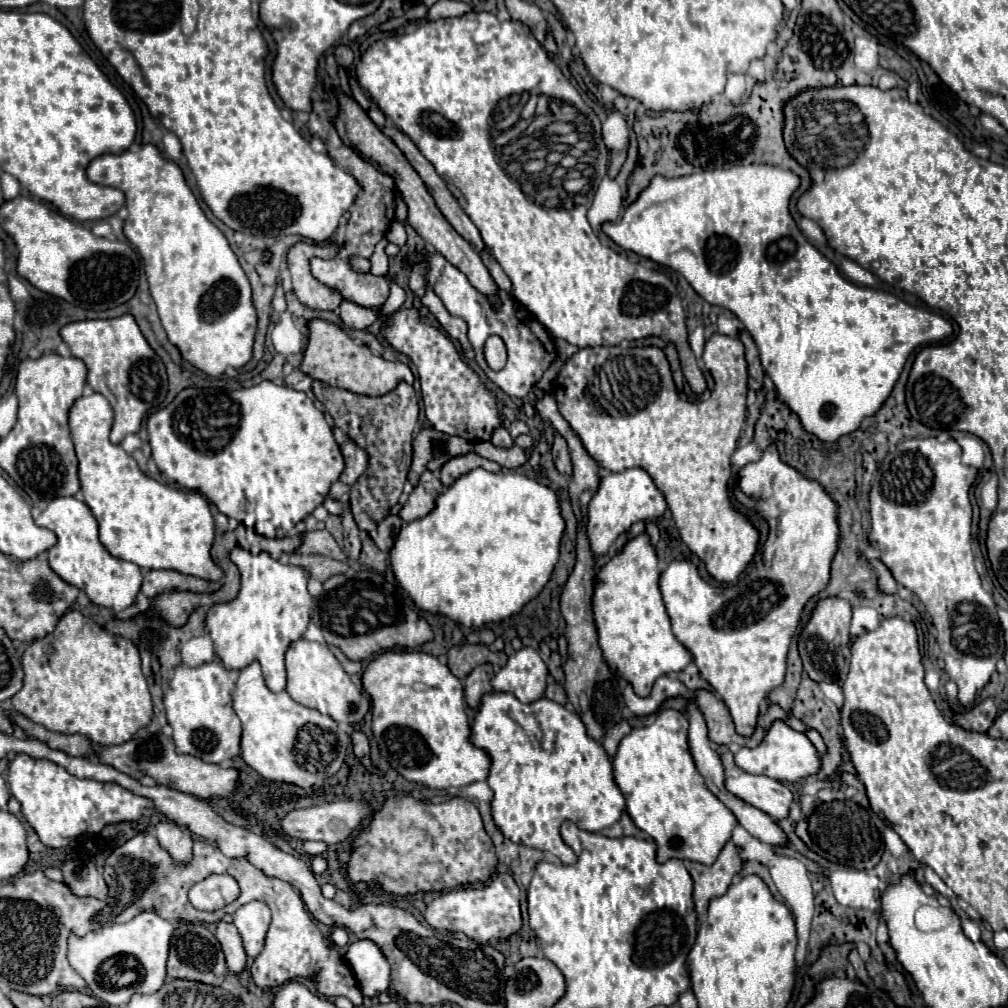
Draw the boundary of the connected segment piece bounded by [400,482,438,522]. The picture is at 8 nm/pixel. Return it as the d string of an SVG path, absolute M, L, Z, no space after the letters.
M418 484L414 488L414 492L408 496L408 502L402 506L400 510L400 518L404 522L412 522L412 520L418 520L418 518L424 518L428 512L432 512L434 504L436 504L436 496L438 492L436 490L430 490L422 484Z

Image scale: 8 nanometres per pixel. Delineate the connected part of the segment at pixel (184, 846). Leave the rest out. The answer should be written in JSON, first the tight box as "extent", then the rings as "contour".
{"extent":[154,822,192,862],"contour":[[[158,822],[154,828],[154,836],[160,846],[170,852],[170,856],[178,862],[188,862],[192,858],[192,834],[182,830],[174,822]]]}

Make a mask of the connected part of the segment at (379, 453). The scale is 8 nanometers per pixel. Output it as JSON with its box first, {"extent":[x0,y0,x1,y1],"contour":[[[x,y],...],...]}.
{"extent":[312,382,420,532],"contour":[[[314,382],[312,390],[314,396],[332,414],[336,426],[342,428],[348,438],[368,454],[368,468],[350,490],[350,506],[358,528],[372,532],[376,524],[384,520],[384,516],[388,516],[390,508],[398,504],[398,498],[402,494],[402,484],[406,482],[406,472],[412,460],[412,432],[416,428],[420,410],[418,396],[406,382],[400,382],[392,392],[380,398],[352,394],[324,382]]]}

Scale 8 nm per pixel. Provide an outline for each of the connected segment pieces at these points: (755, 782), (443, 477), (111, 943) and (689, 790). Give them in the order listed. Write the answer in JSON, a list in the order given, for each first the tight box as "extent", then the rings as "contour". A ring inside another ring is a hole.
[{"extent":[726,772,792,820],"contour":[[[740,772],[736,778],[726,778],[726,788],[742,798],[744,802],[760,808],[770,814],[774,820],[782,820],[790,814],[792,792],[782,782],[772,780],[768,776],[756,776],[748,772]]]},{"extent":[440,452,502,488],"contour":[[[468,452],[468,454],[452,458],[450,462],[444,464],[444,468],[440,470],[440,482],[448,488],[448,486],[454,484],[456,478],[460,478],[462,474],[468,474],[474,468],[484,468],[488,472],[500,472],[502,470],[500,464],[496,464],[492,460],[486,460],[486,458],[478,456],[476,452]]]},{"extent":[68,912,176,1006],"contour":[[[140,912],[136,918],[124,924],[110,924],[98,932],[90,932],[86,936],[70,936],[68,938],[68,962],[70,966],[86,980],[92,994],[112,1006],[126,1006],[132,994],[150,994],[158,992],[164,986],[166,980],[166,960],[170,950],[170,938],[174,934],[176,926],[164,918],[160,918],[156,912]],[[122,956],[134,956],[144,966],[144,982],[132,984],[126,988],[118,986],[104,986],[100,982],[100,966],[112,958]]]},{"extent":[614,710,736,864],"contour":[[[662,710],[650,726],[634,728],[622,738],[618,752],[614,756],[614,778],[618,788],[626,798],[626,810],[634,824],[650,834],[658,846],[658,862],[664,864],[672,858],[692,860],[700,864],[712,864],[724,844],[732,838],[732,828],[736,828],[736,816],[708,790],[704,778],[700,776],[688,746],[688,720],[678,710]]]}]

